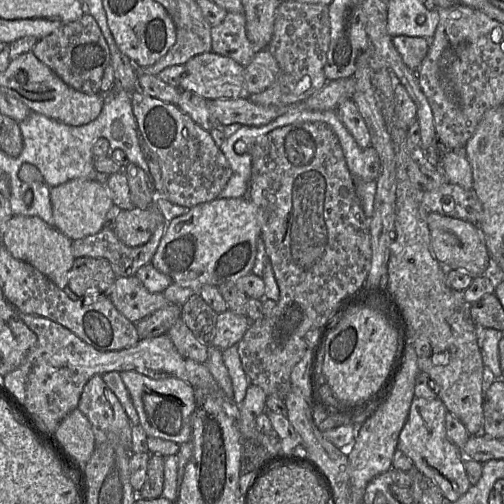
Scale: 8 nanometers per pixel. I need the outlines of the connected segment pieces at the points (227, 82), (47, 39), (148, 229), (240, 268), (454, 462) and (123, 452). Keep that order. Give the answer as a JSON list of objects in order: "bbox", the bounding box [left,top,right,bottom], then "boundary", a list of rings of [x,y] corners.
[{"bbox":[179,51,245,100],"boundary":[[[213,51],[192,57],[185,64],[179,88],[207,100],[236,99],[244,94],[245,67]]]},{"bbox":[32,12,111,94],"boundary":[[[88,12],[78,20],[39,39],[32,52],[67,85],[86,94],[101,92],[104,70],[111,64],[111,53],[107,41],[97,21]]]},{"bbox":[113,207,157,247],"boundary":[[[134,207],[121,211],[113,230],[125,245],[138,247],[150,240],[156,227],[157,218],[154,211]]]},{"bbox":[151,197,261,293],"boundary":[[[248,197],[238,198],[216,198],[212,201],[205,202],[189,208],[188,212],[174,218],[167,226],[157,251],[155,252],[151,264],[163,274],[169,276],[173,283],[182,287],[190,288],[198,293],[200,288],[204,285],[213,285],[219,287],[226,282],[236,282],[239,278],[248,275],[252,272],[257,255],[257,242],[261,235],[261,224],[258,220],[258,208]]]},{"bbox":[397,397,471,502],"boundary":[[[415,397],[403,426],[397,449],[410,458],[421,473],[432,479],[441,490],[446,501],[455,502],[464,495],[471,484],[464,467],[464,455],[447,437],[445,418],[448,413],[439,398],[425,399]]]},{"bbox":[78,375,132,456],"boundary":[[[101,375],[93,376],[84,386],[78,409],[91,423],[95,447],[111,446],[116,456],[130,456],[132,453],[132,424],[118,398],[103,381]]]}]

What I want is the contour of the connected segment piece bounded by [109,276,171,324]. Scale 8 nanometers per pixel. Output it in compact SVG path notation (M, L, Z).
M136 276L117 277L109 298L117 310L134 324L171 304L163 293L149 292Z

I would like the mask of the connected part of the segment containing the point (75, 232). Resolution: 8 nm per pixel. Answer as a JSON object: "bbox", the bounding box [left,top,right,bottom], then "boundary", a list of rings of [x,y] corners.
{"bbox":[50,178,114,240],"boundary":[[[76,178],[50,191],[53,226],[71,240],[98,233],[104,228],[106,215],[114,205],[107,185],[96,180]]]}

